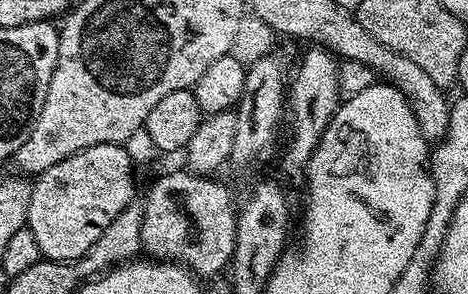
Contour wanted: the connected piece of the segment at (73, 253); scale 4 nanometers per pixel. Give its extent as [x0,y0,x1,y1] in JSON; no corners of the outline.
[25,144,135,262]

